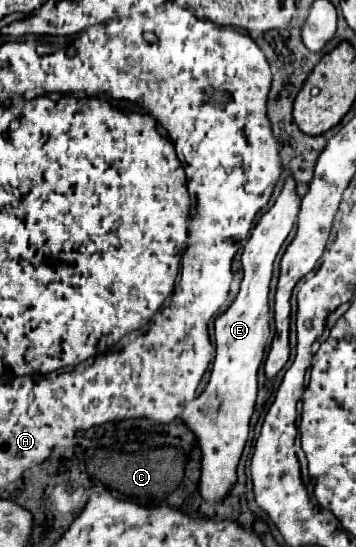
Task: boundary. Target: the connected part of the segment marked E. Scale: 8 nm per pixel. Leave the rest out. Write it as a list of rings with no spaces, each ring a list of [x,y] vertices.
[[[286,178],[286,184],[274,204],[262,212],[258,224],[254,226],[250,240],[242,252],[244,280],[236,300],[230,308],[216,318],[216,358],[210,374],[210,382],[204,392],[192,400],[184,412],[182,420],[194,434],[200,446],[200,480],[198,492],[204,502],[222,502],[236,482],[236,468],[242,450],[248,440],[248,424],[254,412],[258,380],[256,372],[264,356],[264,346],[270,334],[270,308],[268,308],[268,286],[272,278],[274,258],[290,234],[300,210],[300,198],[296,196],[294,178]]]

